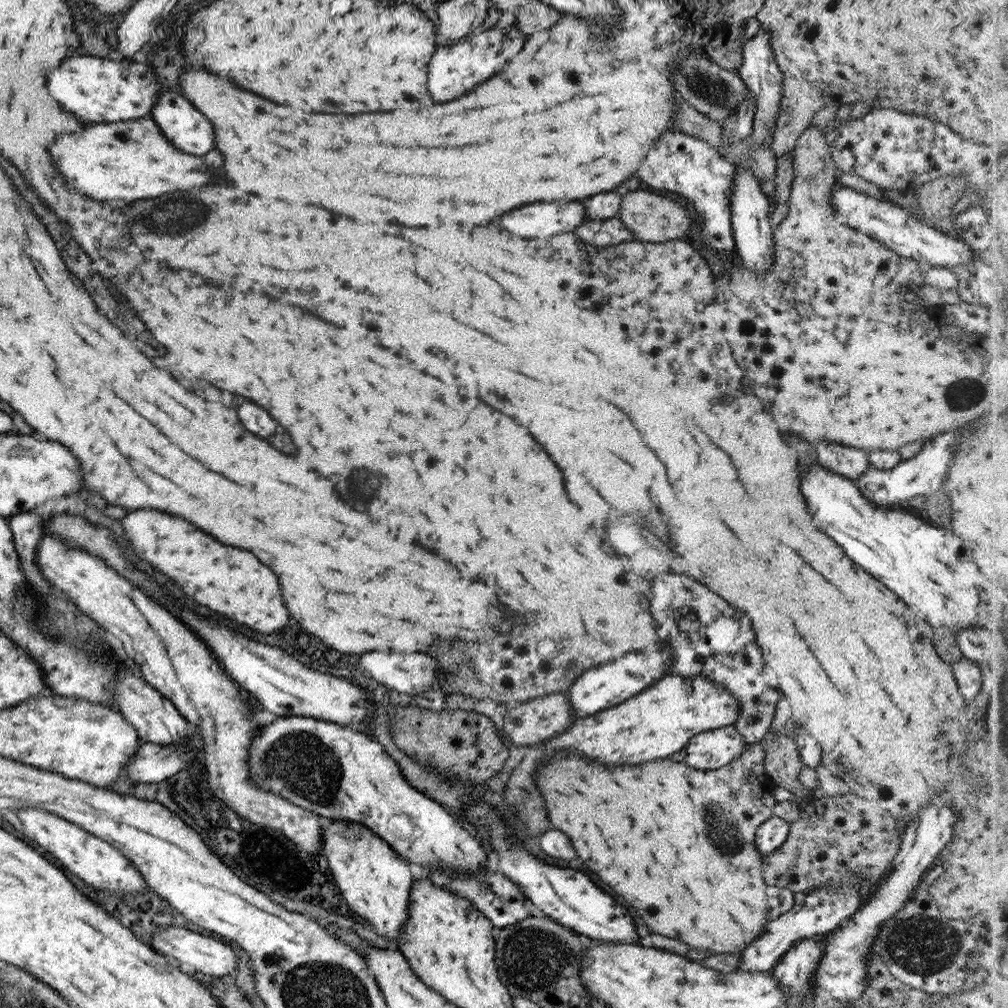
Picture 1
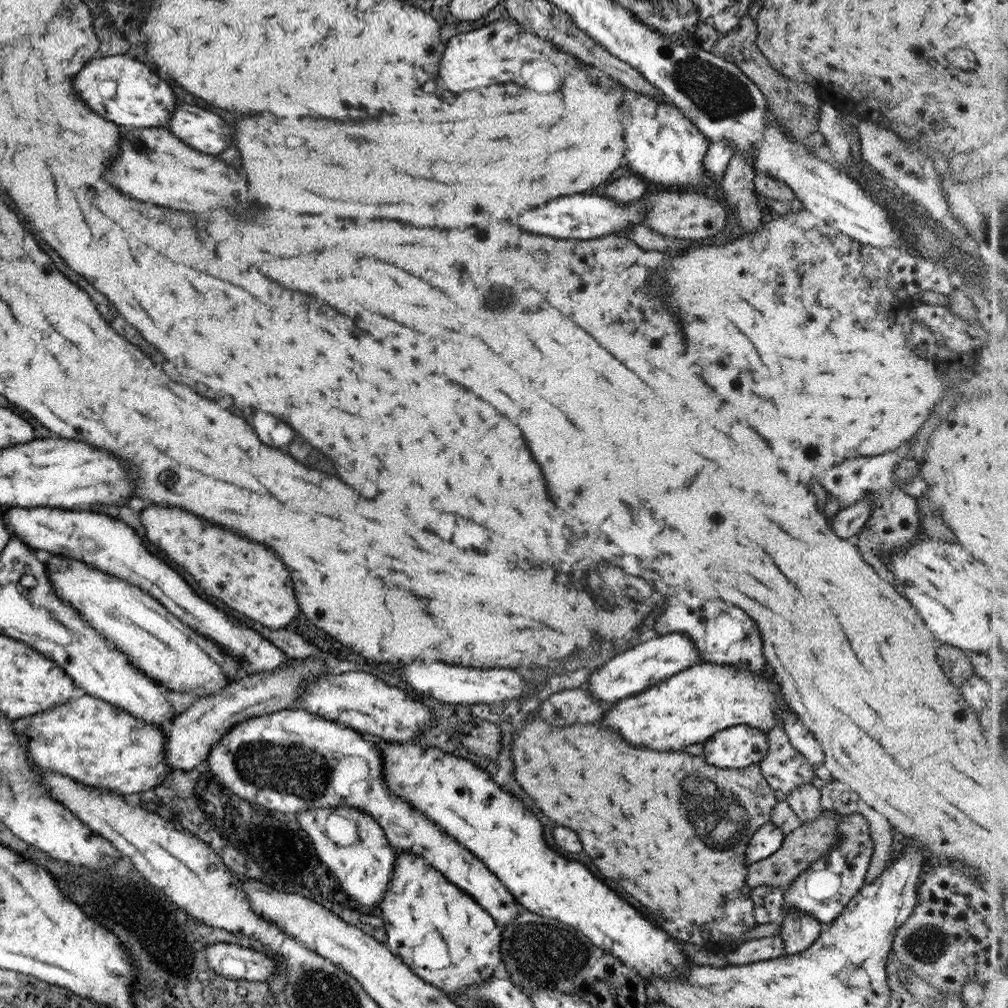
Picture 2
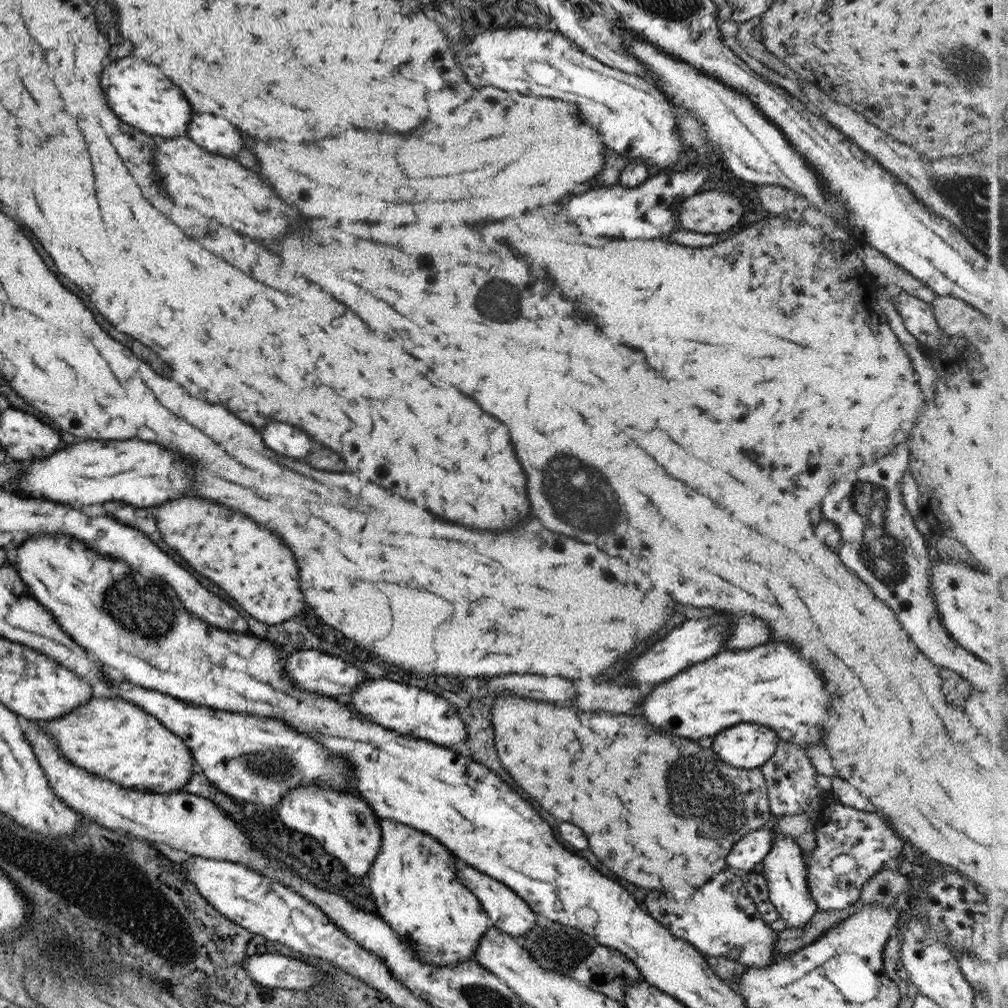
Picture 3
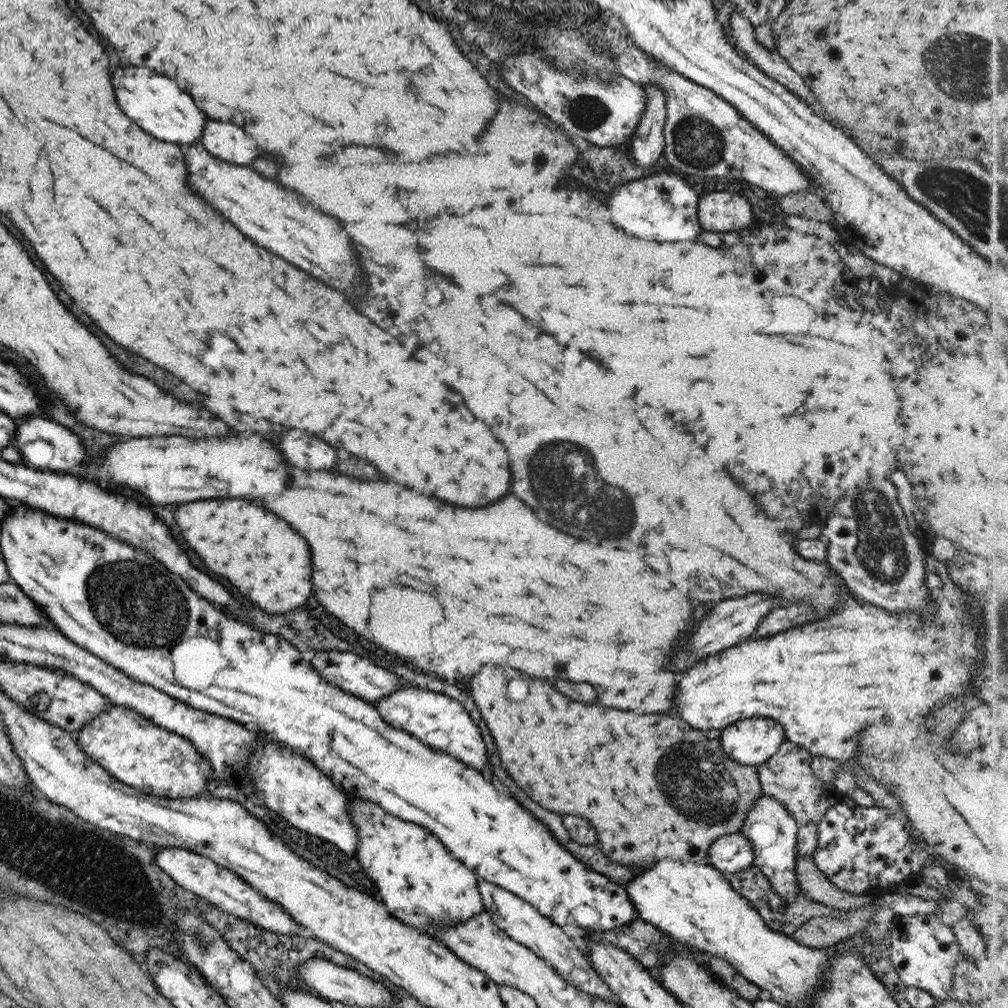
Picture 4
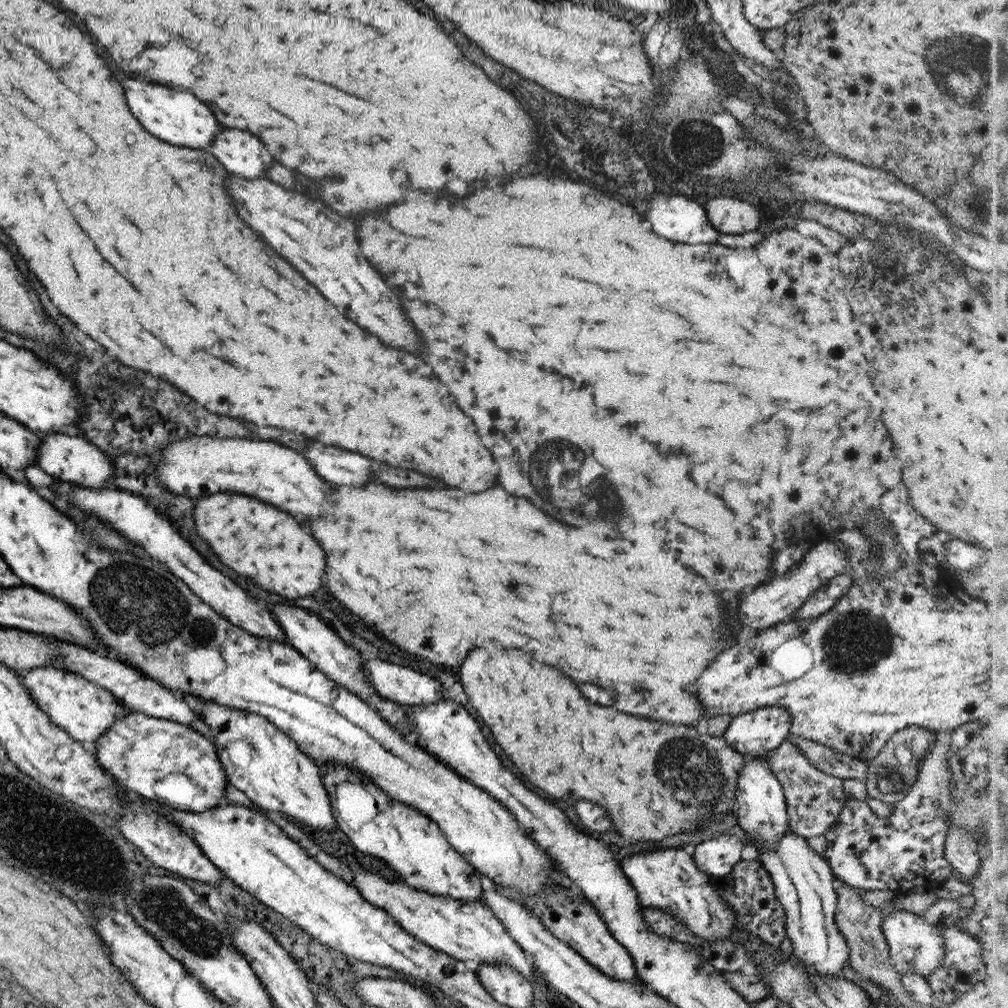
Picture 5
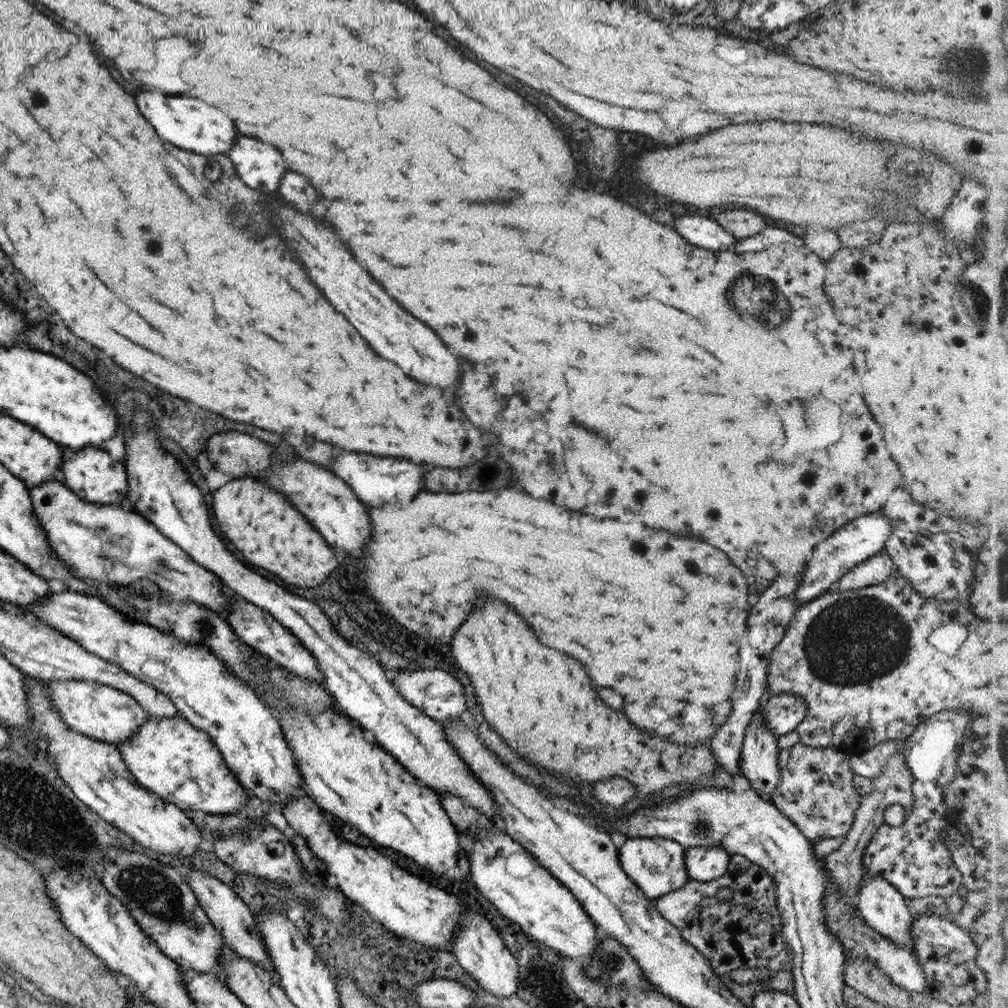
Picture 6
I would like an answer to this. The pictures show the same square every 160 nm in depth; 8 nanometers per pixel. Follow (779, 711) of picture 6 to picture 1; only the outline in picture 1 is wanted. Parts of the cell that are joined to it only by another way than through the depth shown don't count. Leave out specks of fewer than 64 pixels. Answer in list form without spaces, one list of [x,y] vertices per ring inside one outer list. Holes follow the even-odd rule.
[[[733,725],[698,732],[687,740],[683,761],[697,770],[721,768],[743,753],[748,746],[743,739]]]

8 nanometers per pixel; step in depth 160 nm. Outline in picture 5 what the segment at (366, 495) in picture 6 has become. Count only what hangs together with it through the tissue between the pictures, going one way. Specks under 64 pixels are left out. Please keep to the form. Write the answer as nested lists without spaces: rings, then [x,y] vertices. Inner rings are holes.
[[[311,444],[305,454],[317,476],[341,486],[365,486],[371,482],[371,460],[333,446]]]

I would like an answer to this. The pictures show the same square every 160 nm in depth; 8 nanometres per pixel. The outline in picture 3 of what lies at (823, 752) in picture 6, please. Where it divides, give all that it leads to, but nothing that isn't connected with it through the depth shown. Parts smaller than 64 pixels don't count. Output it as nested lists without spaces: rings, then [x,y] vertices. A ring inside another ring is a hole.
[[[786,741],[777,742],[773,757],[764,762],[759,770],[765,781],[771,818],[802,814],[810,800],[818,798],[818,796],[824,799],[828,798],[828,795],[833,795],[832,791],[827,794],[826,790],[821,790],[818,787],[814,779],[816,770],[810,760],[804,756],[803,750]]]

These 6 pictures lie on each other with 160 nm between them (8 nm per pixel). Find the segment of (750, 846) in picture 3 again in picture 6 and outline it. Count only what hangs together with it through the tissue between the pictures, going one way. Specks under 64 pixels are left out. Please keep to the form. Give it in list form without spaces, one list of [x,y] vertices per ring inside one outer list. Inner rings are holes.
[[[688,847],[683,855],[683,864],[691,882],[707,883],[725,874],[729,857],[722,848]]]

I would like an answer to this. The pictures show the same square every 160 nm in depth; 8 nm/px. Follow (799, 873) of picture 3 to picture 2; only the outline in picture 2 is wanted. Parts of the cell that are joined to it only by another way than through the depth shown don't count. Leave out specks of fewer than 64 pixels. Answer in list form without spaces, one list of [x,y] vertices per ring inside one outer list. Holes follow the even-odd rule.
[[[782,909],[782,922],[779,925],[783,954],[787,955],[806,949],[824,929],[812,916],[795,909]]]

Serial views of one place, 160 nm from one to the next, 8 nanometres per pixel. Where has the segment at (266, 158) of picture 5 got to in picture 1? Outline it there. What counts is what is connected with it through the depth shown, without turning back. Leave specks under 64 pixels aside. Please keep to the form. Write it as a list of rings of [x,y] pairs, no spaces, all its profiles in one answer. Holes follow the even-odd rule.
[[[163,92],[159,102],[150,110],[149,116],[161,130],[161,134],[177,150],[193,156],[203,156],[213,148],[213,130],[209,120],[201,116],[179,94]]]

